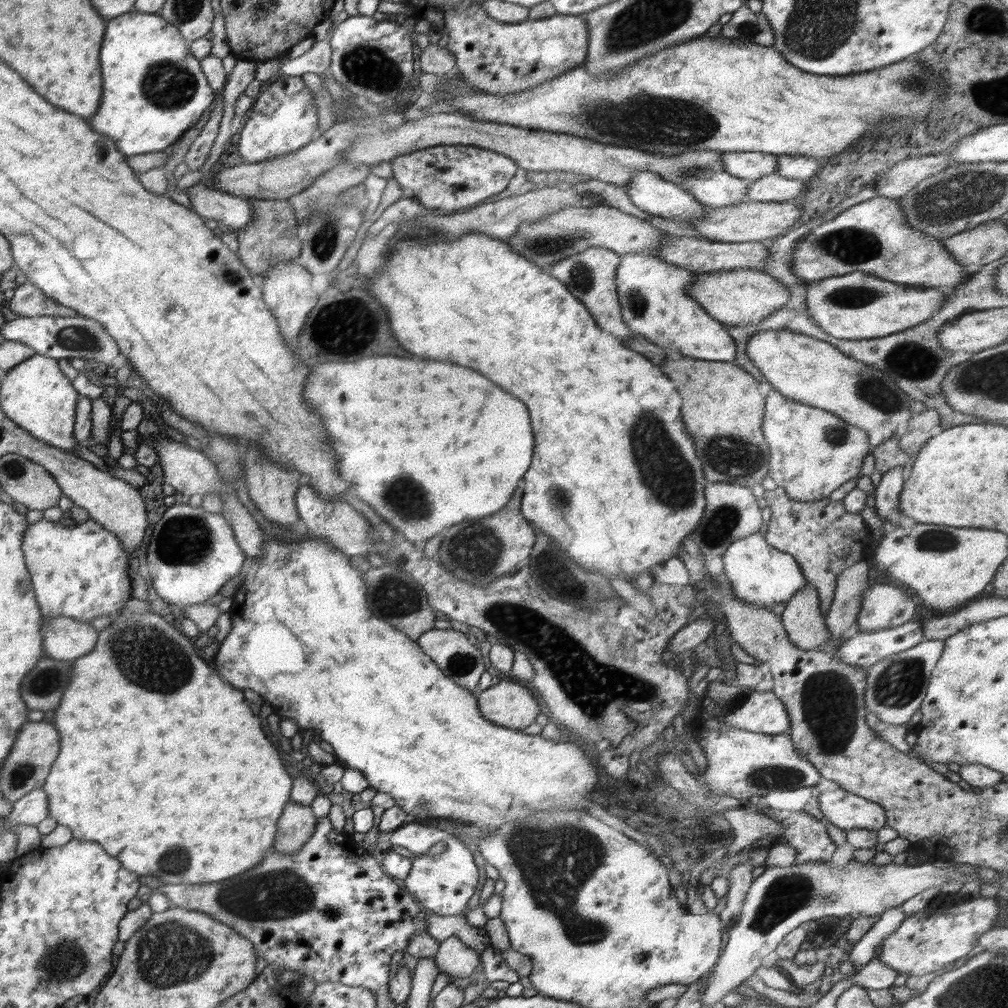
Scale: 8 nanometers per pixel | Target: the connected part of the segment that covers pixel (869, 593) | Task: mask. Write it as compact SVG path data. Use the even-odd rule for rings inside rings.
M869 581L853 630L876 632L902 626L912 620L917 605L898 585Z

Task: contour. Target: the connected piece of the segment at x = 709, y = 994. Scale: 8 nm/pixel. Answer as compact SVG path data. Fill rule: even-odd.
M852 859L840 869L832 869L827 861L808 861L788 867L767 867L750 883L736 922L726 932L724 948L710 972L710 983L702 994L702 1004L723 1002L728 992L747 981L762 965L762 960L797 926L821 918L852 918L880 915L889 908L932 886L968 882L965 874L950 868L938 868L931 863L921 865L874 865Z

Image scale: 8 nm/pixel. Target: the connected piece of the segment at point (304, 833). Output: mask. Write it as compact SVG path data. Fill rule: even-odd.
M290 801L278 820L273 849L280 854L294 854L306 844L306 840L310 840L319 818L314 816L310 806Z

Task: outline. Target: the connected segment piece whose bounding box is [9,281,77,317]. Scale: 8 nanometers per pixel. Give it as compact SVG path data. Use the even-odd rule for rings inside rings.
M29 281L15 287L14 295L9 301L9 309L22 317L77 315L74 307L58 303Z

